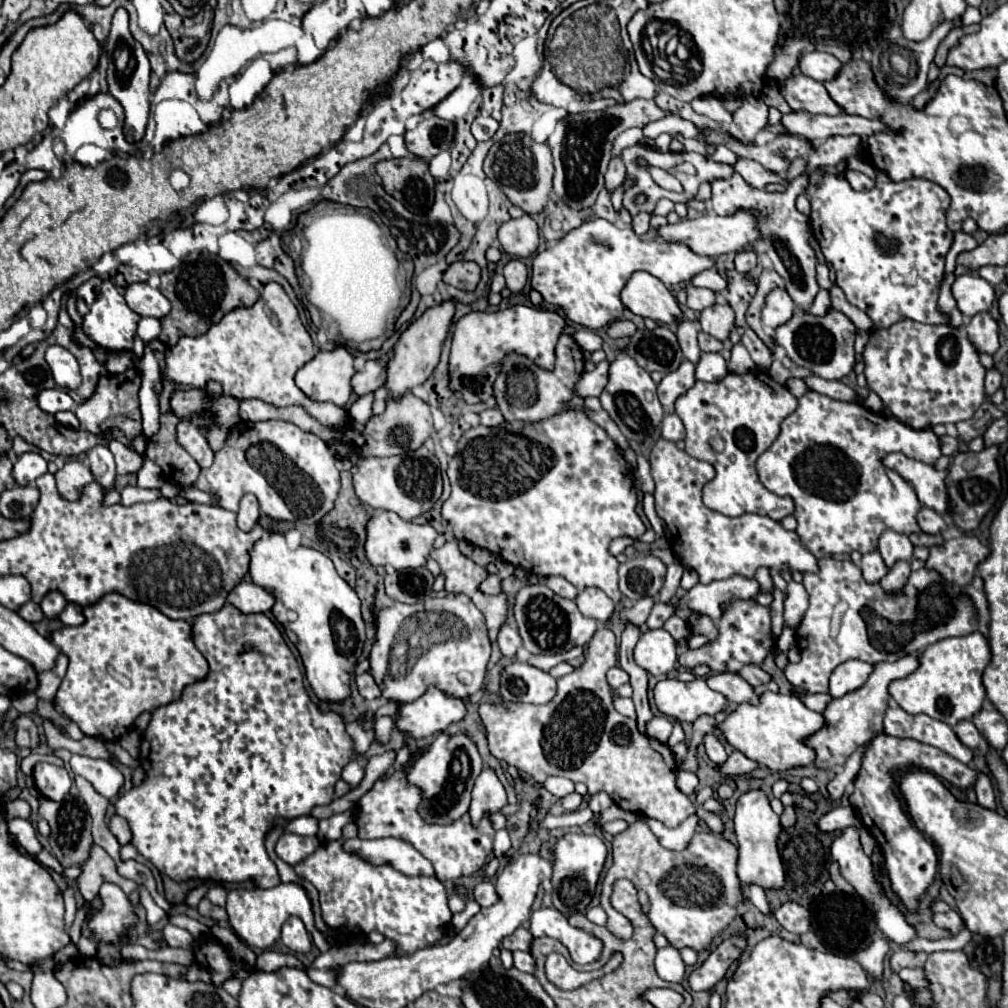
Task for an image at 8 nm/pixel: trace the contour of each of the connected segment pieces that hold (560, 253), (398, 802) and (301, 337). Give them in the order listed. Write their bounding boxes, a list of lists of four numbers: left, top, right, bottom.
[[530,218,716,330],[354,748,494,880],[163,282,348,430]]

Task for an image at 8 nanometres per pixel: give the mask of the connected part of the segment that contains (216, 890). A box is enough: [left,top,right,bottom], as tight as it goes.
[206,886,226,906]

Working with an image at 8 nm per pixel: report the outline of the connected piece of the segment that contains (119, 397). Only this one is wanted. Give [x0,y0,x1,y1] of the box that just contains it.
[74,370,142,432]

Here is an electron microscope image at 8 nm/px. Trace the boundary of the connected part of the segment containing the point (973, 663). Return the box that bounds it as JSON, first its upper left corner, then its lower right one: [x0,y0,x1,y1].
[890,632,990,724]

